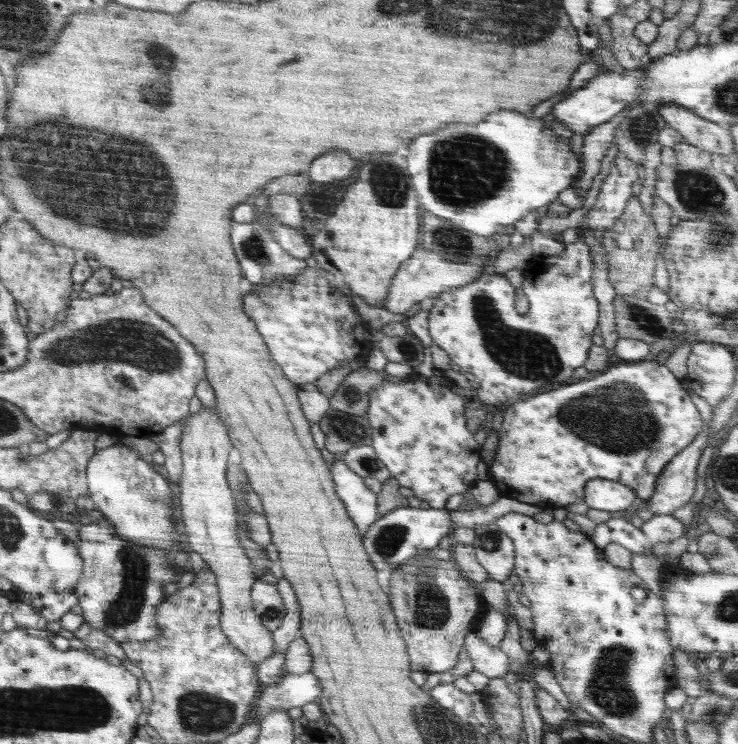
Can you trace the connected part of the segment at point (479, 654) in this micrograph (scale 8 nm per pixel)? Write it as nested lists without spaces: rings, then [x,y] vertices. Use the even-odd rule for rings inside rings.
[[[476,631],[467,634],[466,652],[474,669],[490,679],[503,678],[509,670],[509,659],[499,648],[485,644]]]

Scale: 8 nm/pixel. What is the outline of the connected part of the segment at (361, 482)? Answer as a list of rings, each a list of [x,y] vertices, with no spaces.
[[[341,455],[330,467],[334,474],[335,491],[363,536],[380,517],[377,512],[378,494],[367,487],[366,480],[359,473],[352,472]]]

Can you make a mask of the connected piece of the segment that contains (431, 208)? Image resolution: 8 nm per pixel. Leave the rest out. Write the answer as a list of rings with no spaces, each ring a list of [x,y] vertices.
[[[500,110],[494,112],[492,116],[488,116],[488,120],[480,122],[480,124],[448,124],[442,130],[436,130],[432,134],[426,136],[418,136],[416,140],[412,140],[412,144],[408,146],[408,168],[412,168],[412,180],[416,180],[416,192],[420,192],[420,200],[424,200],[424,208],[436,217],[452,220],[454,224],[462,226],[464,230],[472,232],[478,236],[492,236],[498,232],[504,231],[508,225],[514,225],[521,219],[535,212],[540,206],[550,205],[550,202],[566,188],[570,188],[572,182],[576,180],[578,172],[580,172],[581,160],[576,160],[577,154],[573,152],[568,141],[564,141],[562,137],[558,137],[551,127],[546,124],[542,118],[532,118],[532,116],[524,116],[516,110]]]

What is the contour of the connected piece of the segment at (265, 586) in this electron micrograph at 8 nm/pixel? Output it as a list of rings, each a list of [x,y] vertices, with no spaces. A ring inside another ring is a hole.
[[[262,579],[252,587],[252,600],[255,612],[263,619],[267,629],[275,632],[282,626],[287,616],[287,608],[280,596],[278,585],[270,584]]]

